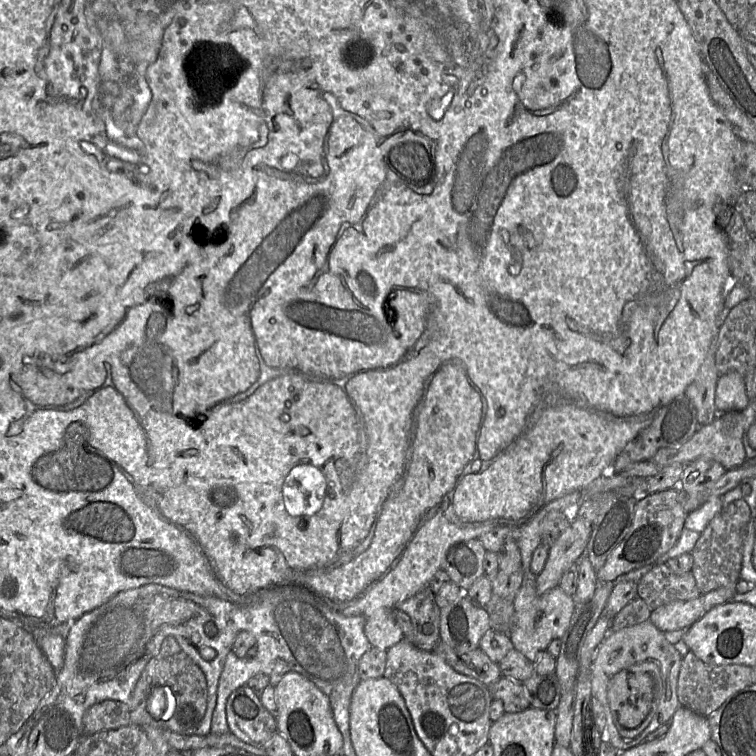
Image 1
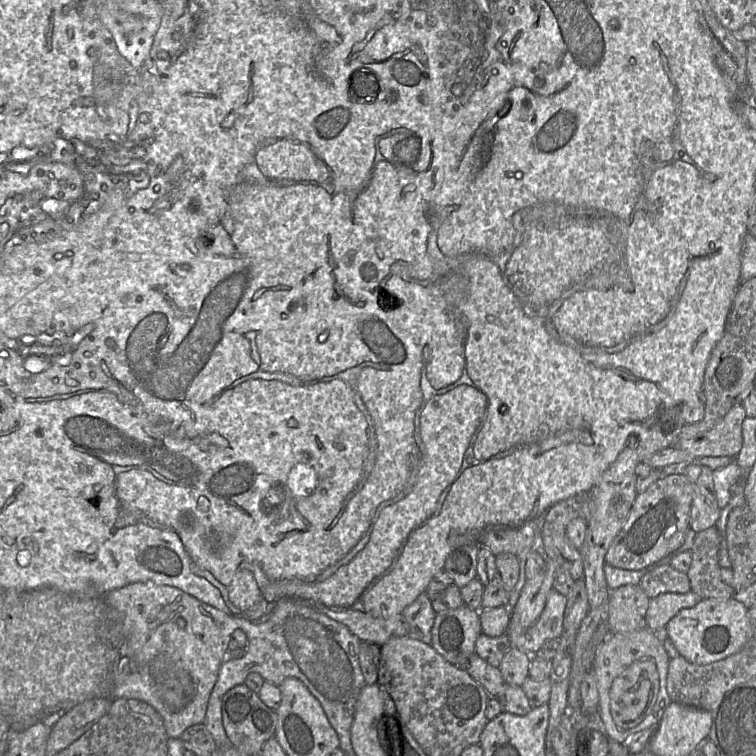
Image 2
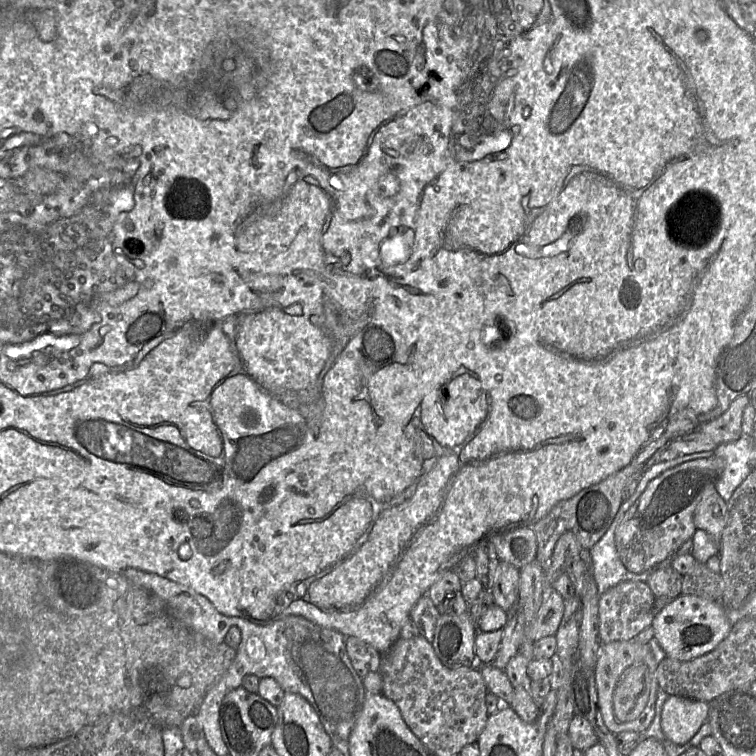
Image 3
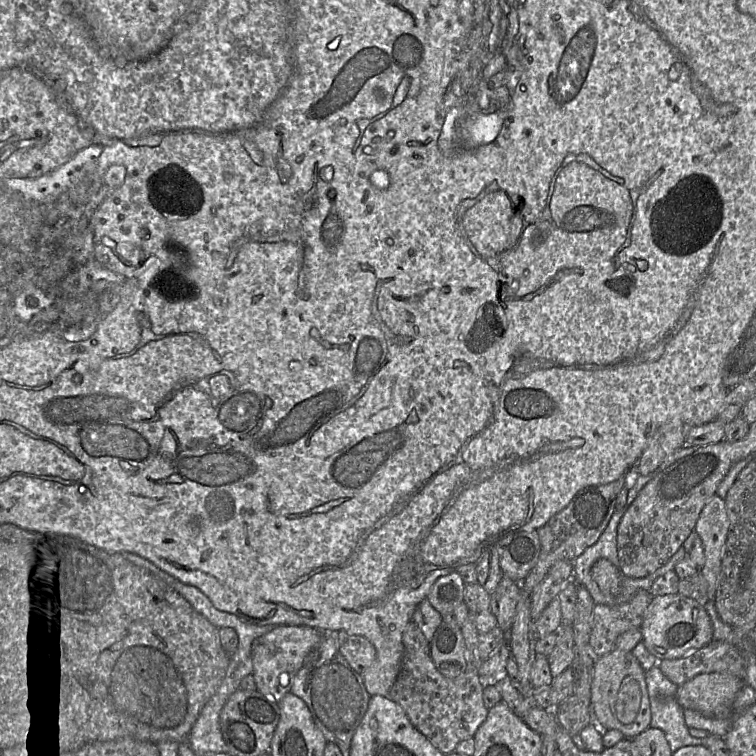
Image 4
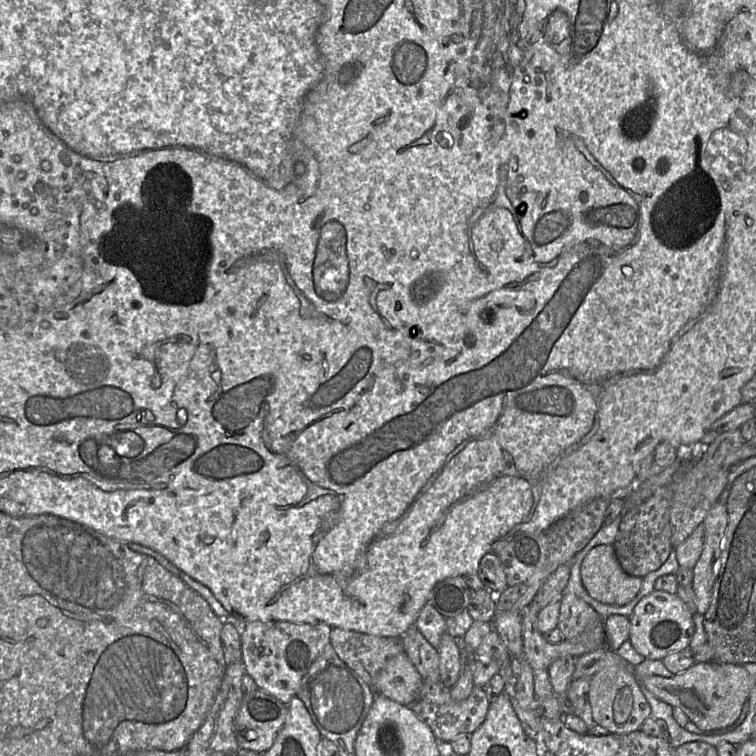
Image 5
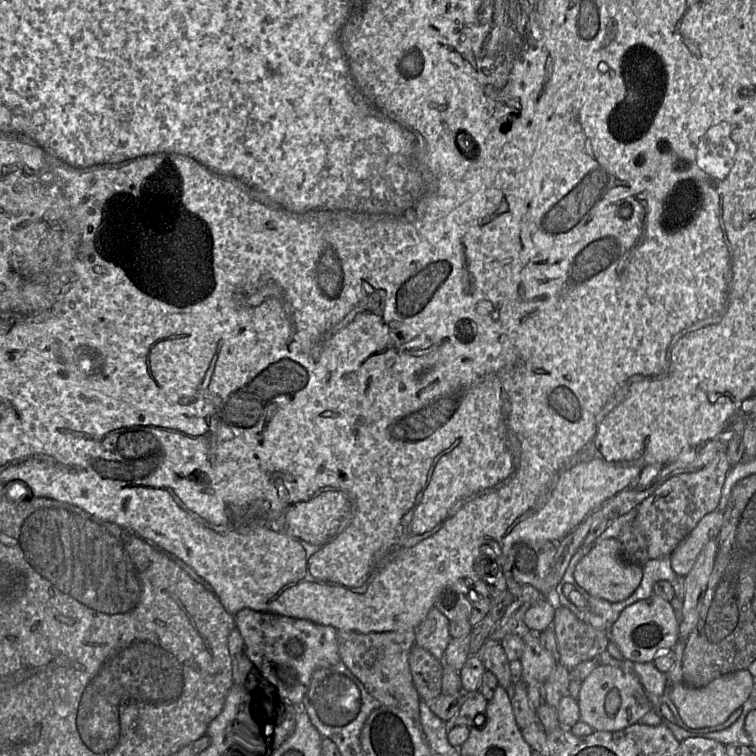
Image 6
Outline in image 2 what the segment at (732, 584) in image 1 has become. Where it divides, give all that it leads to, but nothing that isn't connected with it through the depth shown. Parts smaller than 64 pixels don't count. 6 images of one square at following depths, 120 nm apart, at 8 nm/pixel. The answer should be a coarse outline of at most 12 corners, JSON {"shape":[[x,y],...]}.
{"shape":[[715,526],[695,535],[687,572],[691,592],[729,599],[721,578],[722,537]]}

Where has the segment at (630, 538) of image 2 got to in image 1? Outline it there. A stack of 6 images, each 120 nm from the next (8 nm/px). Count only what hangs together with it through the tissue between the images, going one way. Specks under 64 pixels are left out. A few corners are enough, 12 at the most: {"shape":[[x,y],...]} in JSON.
{"shape":[[675,488],[636,498],[632,524],[597,572],[616,582],[678,541],[688,513]]}

